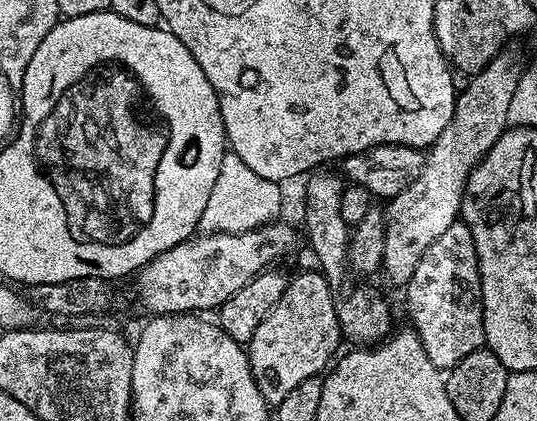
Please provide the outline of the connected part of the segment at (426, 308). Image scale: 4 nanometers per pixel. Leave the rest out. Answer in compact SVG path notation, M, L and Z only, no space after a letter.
M463 222L451 224L422 254L422 262L414 266L414 274L406 285L408 293L404 296L404 304L408 307L407 323L418 334L430 362L442 370L451 370L466 358L466 354L474 354L474 350L485 347L484 343L484 307L482 306L482 286L478 270L478 254L474 246L474 238Z

